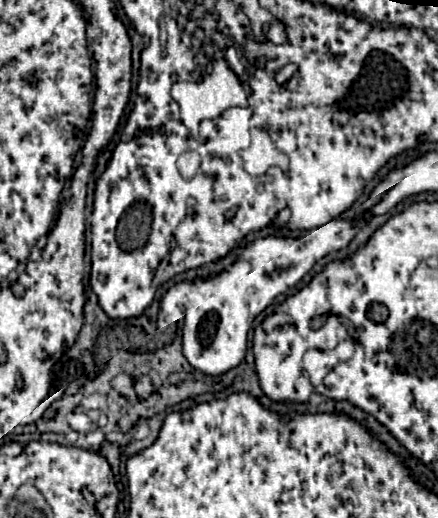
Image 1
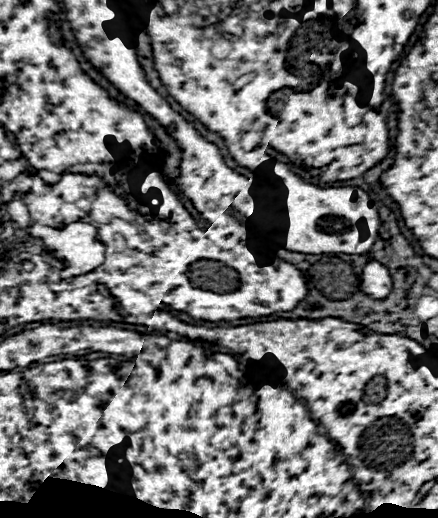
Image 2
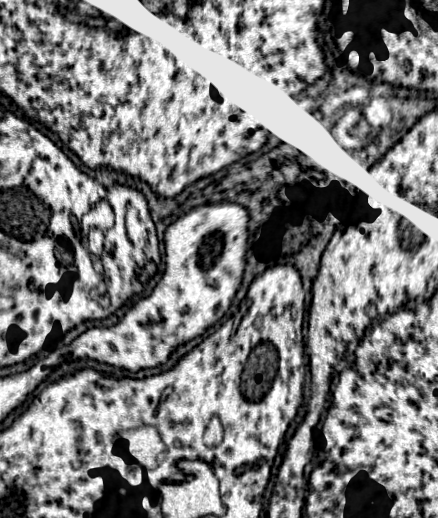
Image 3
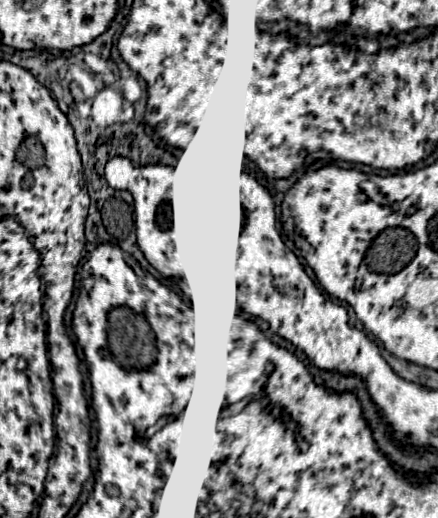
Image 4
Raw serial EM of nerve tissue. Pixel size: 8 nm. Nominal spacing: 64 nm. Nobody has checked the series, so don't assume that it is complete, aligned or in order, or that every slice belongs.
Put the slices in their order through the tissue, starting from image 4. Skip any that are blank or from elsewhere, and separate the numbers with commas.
4, 2, 3, 1

